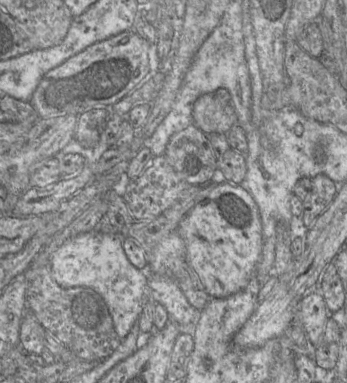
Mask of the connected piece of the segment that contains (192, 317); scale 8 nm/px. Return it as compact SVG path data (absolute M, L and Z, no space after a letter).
M97 229L73 237L51 256L52 278L62 288L88 287L96 291L104 300L121 340L128 335L149 299L164 306L169 321L174 322L181 333L194 335L200 311L190 305L174 278L148 274L133 266L123 250L122 241L118 232Z

